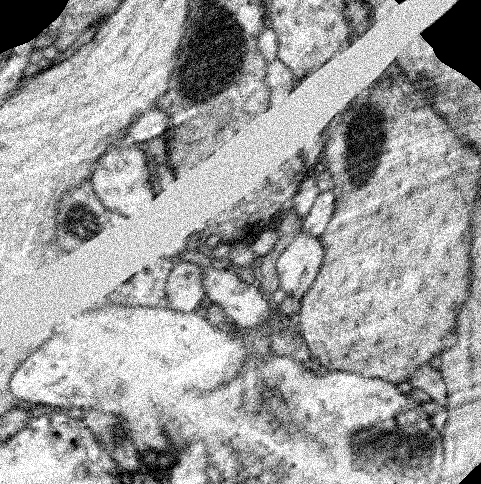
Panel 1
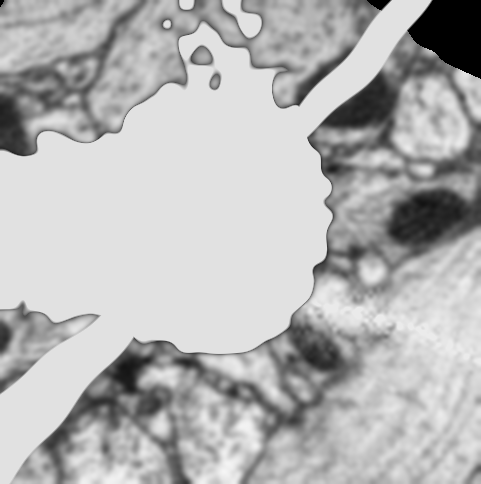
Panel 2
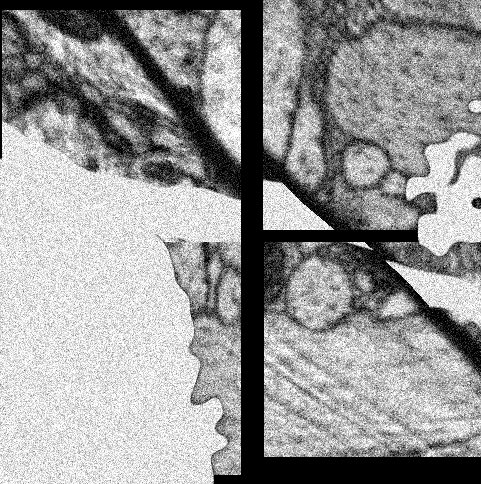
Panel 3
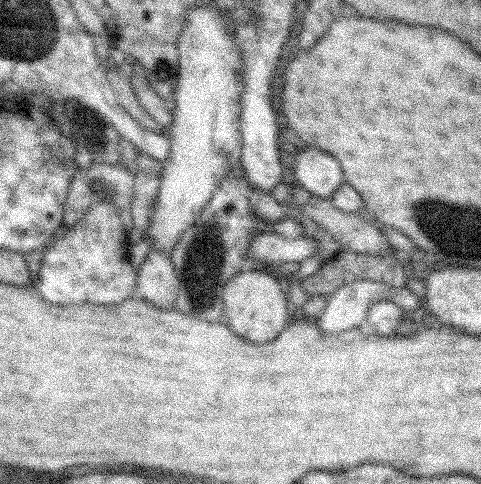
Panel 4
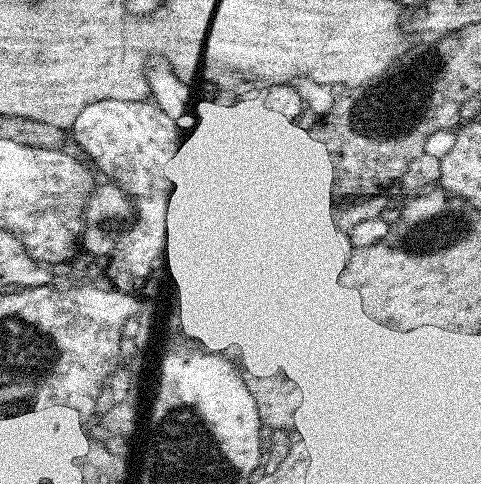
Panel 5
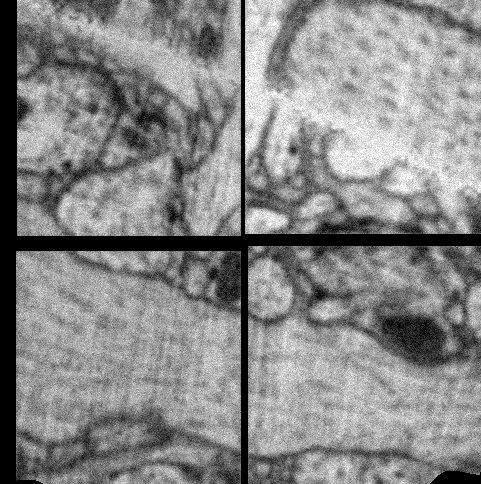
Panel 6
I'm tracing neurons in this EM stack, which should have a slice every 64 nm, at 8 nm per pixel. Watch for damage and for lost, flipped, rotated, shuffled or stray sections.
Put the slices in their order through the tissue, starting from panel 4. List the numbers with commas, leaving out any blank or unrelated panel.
4, 3, 6, 2, 1, 5

